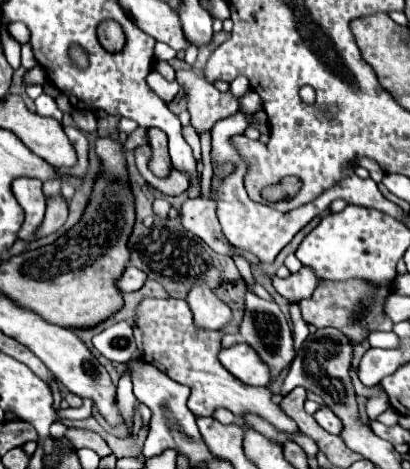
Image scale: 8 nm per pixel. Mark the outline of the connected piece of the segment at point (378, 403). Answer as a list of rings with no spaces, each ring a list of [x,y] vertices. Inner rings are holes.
[[[383,393],[383,395],[377,395],[377,397],[371,397],[371,399],[367,401],[367,415],[369,415],[369,419],[371,419],[371,421],[377,419],[387,407],[389,407],[389,399],[387,399],[385,393]]]

